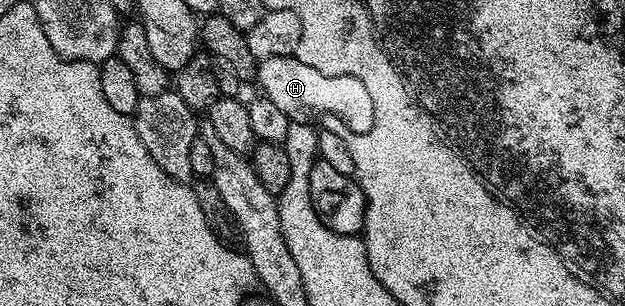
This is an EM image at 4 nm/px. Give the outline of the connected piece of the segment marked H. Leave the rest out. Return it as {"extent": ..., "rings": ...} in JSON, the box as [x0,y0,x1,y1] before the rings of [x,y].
{"extent":[258,56,375,132],"rings":[[[269,56],[258,59],[258,82],[263,89],[262,97],[273,100],[292,120],[311,120],[314,114],[334,116],[357,132],[367,132],[375,123],[375,99],[369,96],[369,88],[348,74],[332,76],[309,64],[301,64],[294,56]]]}

